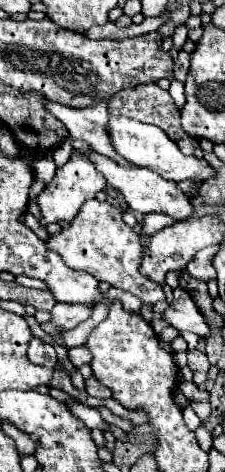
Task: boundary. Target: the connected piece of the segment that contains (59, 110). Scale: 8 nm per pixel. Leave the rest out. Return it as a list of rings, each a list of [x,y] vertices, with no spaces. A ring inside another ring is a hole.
[[[47,102],[47,108],[57,120],[61,120],[65,124],[65,128],[69,130],[69,136],[73,140],[85,140],[95,152],[115,160],[119,166],[131,168],[131,164],[127,160],[123,160],[123,156],[119,156],[115,152],[115,148],[111,148],[111,140],[107,138],[107,122],[105,122],[105,116],[109,118],[107,102],[99,102],[99,104],[95,104],[91,108],[83,108],[83,110],[67,108],[67,106],[61,106],[55,102]],[[97,110],[103,112],[101,122],[105,122],[105,124],[97,124],[97,120],[99,120]]]

